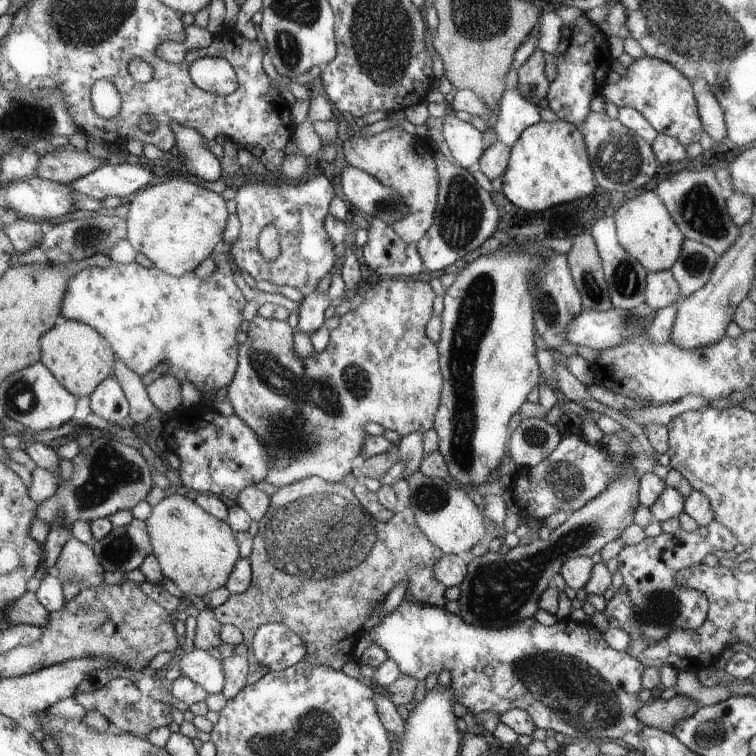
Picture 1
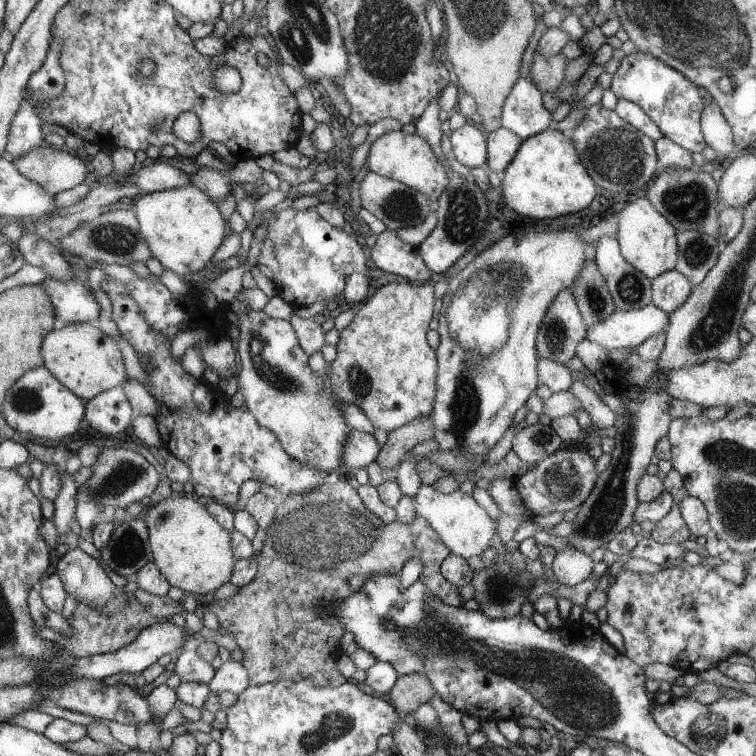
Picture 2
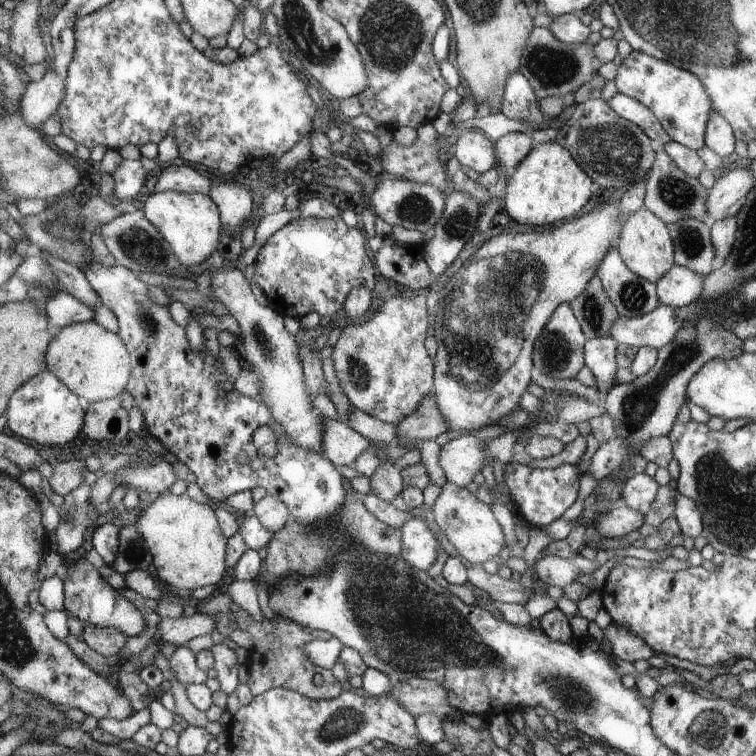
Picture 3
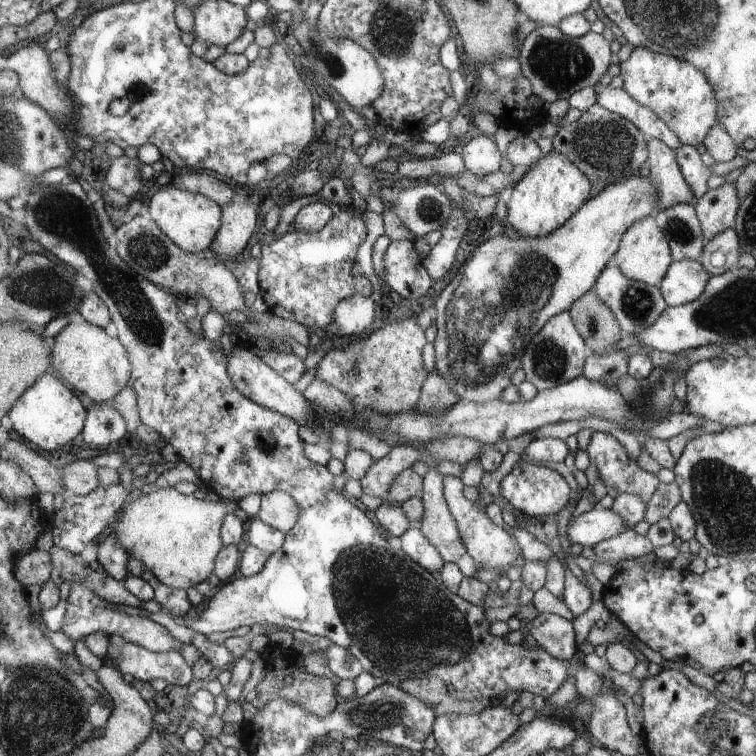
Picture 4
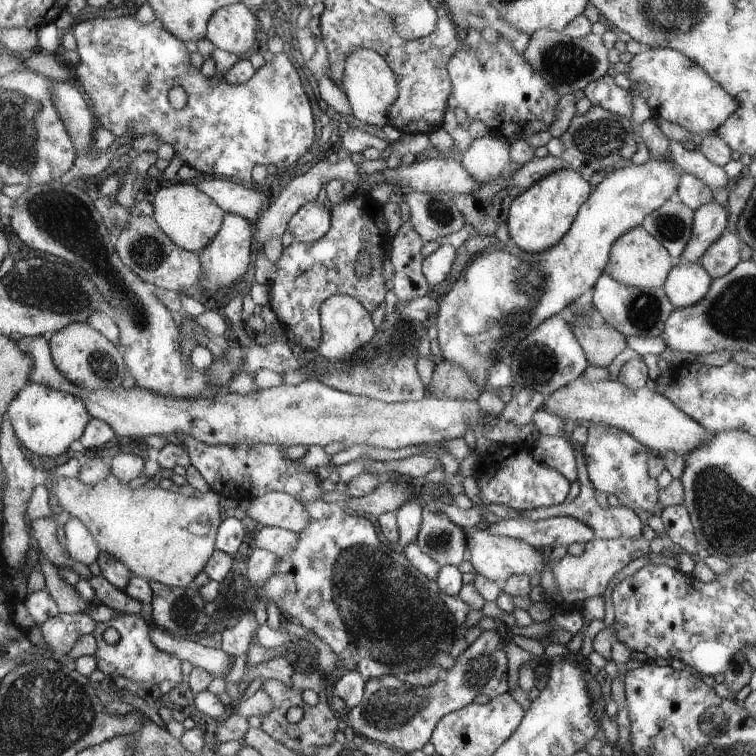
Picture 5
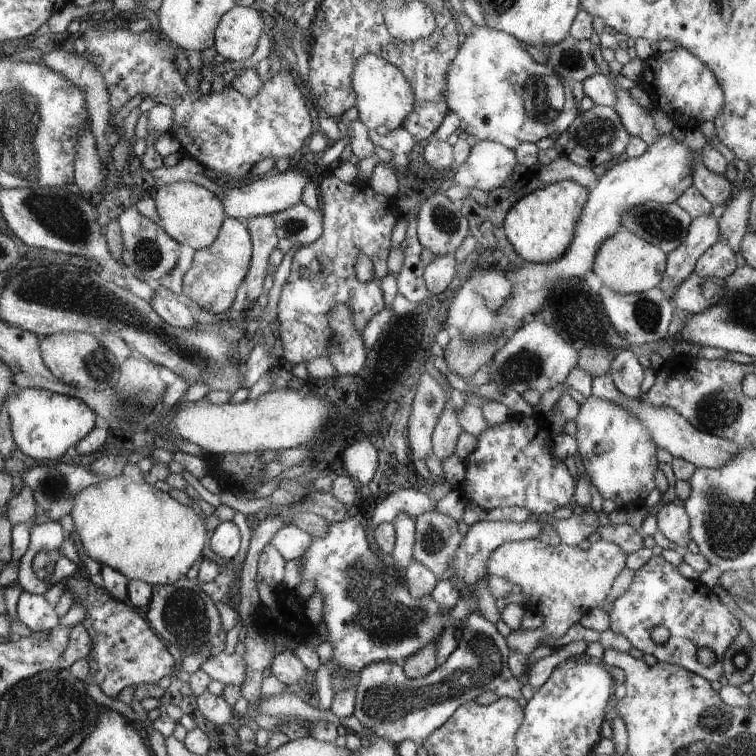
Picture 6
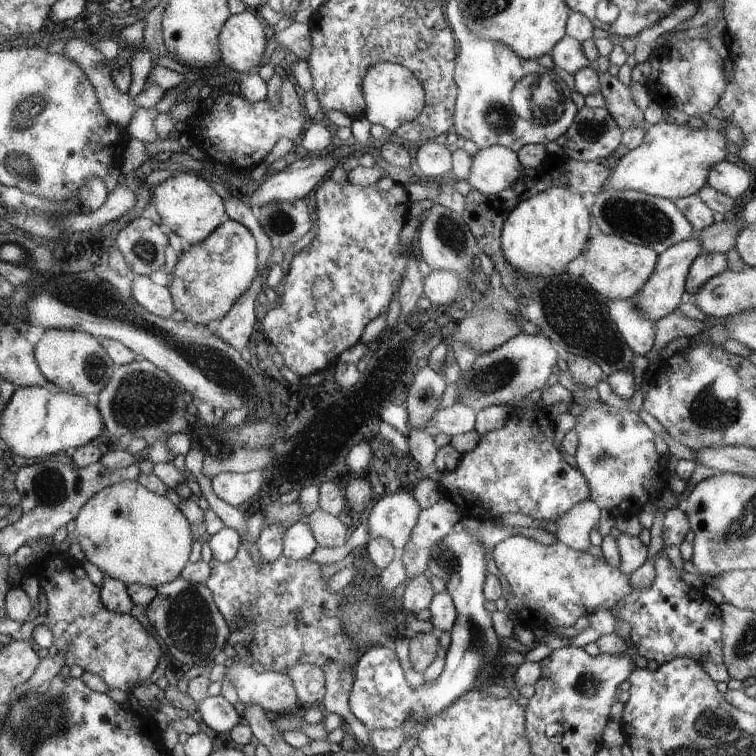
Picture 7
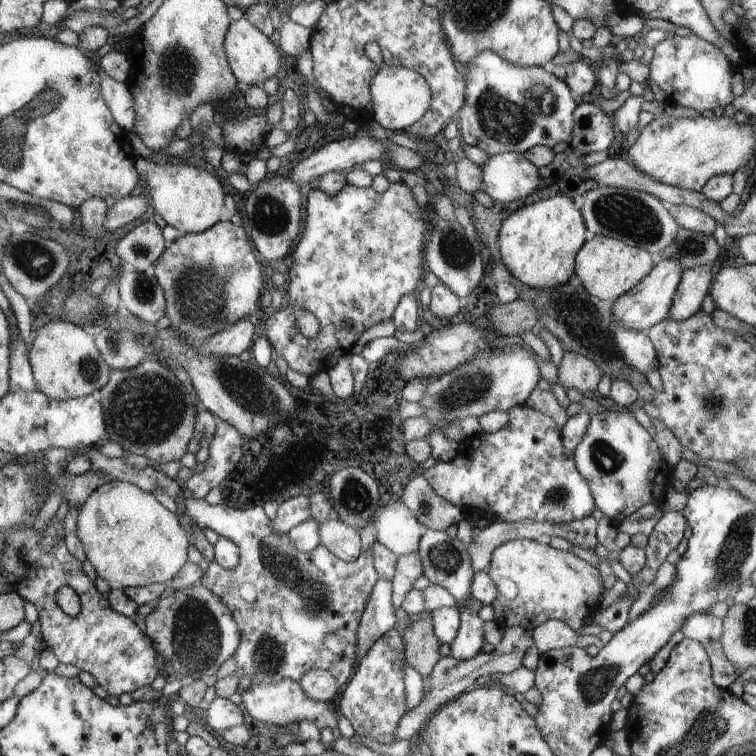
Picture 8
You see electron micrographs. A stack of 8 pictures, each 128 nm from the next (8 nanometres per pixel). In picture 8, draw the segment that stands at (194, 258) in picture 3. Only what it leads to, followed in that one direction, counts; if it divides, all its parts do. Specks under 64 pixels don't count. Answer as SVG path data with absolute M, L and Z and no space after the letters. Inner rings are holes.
M143 158L136 160L136 169L140 176L145 177L143 186L155 212L183 235L208 231L221 221L220 210L224 206L224 190L218 178L214 178L210 172L189 165L188 162L158 165Z

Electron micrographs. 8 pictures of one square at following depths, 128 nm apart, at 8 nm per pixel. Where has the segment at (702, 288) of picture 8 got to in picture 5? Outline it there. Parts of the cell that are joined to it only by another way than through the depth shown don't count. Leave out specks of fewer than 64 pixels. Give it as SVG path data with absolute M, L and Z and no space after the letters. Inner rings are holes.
M724 232L697 260L712 279L728 274L740 260L742 240L738 233Z

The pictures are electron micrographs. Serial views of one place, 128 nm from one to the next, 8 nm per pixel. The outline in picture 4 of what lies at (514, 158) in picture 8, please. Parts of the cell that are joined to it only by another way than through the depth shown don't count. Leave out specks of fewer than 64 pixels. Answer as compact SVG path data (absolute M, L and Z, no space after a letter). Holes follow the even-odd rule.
M483 133L465 144L461 155L466 170L476 176L500 171L502 158L504 157L504 154L496 146L494 139Z

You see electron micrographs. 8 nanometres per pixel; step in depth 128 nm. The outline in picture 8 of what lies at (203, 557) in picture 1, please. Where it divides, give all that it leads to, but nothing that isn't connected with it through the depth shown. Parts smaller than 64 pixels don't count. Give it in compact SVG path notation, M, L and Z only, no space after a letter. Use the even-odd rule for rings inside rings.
M108 481L98 486L79 508L76 532L82 542L86 560L94 566L97 576L106 580L112 589L145 587L167 583L184 566L188 552L188 534L178 522L175 512L164 508L153 494L124 481Z

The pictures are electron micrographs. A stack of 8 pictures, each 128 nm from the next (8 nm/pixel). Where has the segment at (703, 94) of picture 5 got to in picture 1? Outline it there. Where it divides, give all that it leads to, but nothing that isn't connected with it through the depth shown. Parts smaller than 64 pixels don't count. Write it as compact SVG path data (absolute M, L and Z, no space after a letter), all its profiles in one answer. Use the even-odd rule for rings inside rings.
M648 55L644 58L634 60L626 69L626 75L620 76L618 82L607 84L602 88L601 94L607 102L616 104L619 109L622 107L635 108L638 112L642 113L642 116L646 117L646 120L649 120L649 123L657 129L658 133L671 136L674 140L681 142L682 146L689 146L693 143L700 142L700 134L702 134L701 118L698 118L700 110L697 104L696 92L693 88L693 82L689 77L679 69L674 68L674 65L670 64L669 61L663 61L649 57Z

